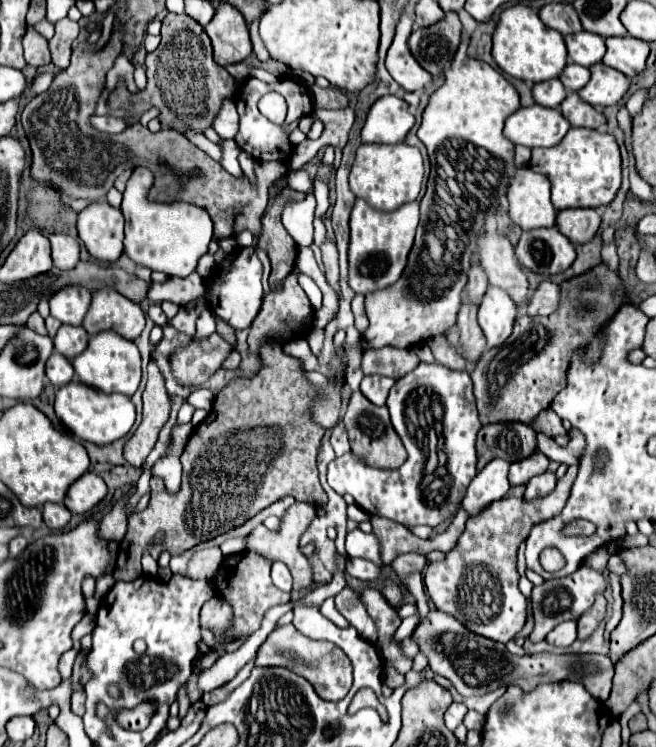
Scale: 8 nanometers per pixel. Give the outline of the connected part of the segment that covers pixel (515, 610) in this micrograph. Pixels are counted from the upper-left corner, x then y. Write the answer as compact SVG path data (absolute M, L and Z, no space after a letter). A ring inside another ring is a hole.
M570 466L568 472L558 480L554 492L548 496L534 500L502 498L492 502L480 514L470 516L466 530L452 552L448 552L440 562L430 562L426 568L424 584L434 606L450 616L456 612L456 618L478 636L488 636L490 640L502 644L512 640L526 622L526 598L518 590L520 576L516 572L516 550L528 538L534 524L540 524L562 512L566 500L570 498L576 472L578 466ZM456 580L458 588L454 592Z

